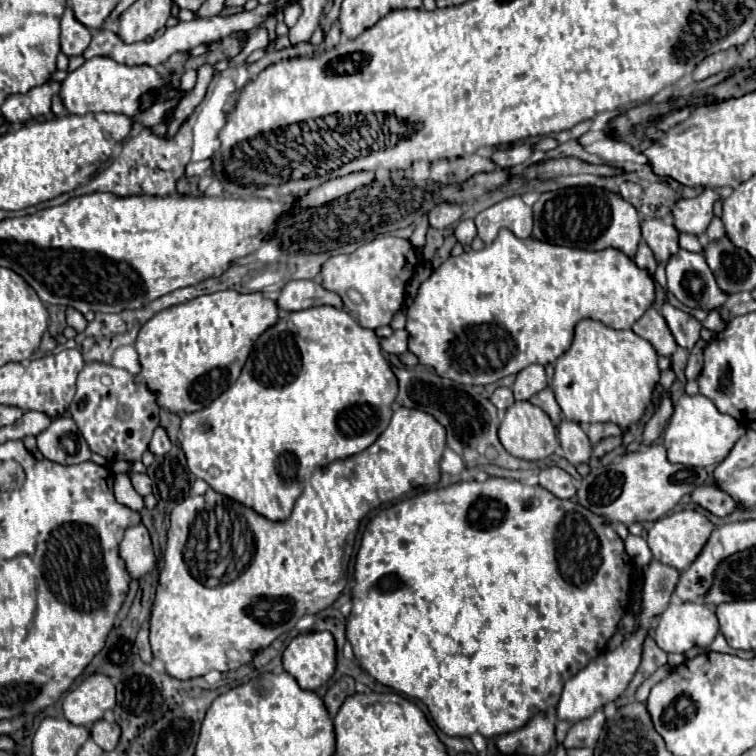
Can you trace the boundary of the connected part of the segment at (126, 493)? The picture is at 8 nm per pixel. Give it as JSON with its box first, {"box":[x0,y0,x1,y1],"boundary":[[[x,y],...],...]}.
{"box":[113,474,143,512],"boundary":[[[115,474],[113,490],[115,490],[115,498],[119,498],[131,510],[139,512],[143,508],[143,498],[135,492],[135,488],[131,486],[131,480],[129,480],[127,474]]]}

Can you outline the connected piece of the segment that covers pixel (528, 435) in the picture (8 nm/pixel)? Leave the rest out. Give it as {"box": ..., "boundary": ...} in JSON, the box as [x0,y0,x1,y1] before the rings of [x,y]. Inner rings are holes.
{"box":[499,402,559,460],"boundary":[[[515,402],[511,408],[507,408],[505,418],[499,426],[499,440],[511,456],[523,458],[523,460],[547,458],[555,452],[555,448],[559,444],[557,442],[557,430],[551,424],[549,416],[539,406],[533,406],[531,402]]]}

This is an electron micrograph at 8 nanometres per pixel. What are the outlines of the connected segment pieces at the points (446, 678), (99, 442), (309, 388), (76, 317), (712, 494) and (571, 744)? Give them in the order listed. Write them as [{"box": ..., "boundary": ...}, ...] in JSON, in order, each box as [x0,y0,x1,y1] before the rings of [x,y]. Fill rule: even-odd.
[{"box":[347,478,631,738],"boundary":[[[487,478],[485,482],[457,482],[447,488],[429,490],[419,496],[401,500],[383,508],[365,528],[361,546],[355,558],[355,588],[353,610],[347,618],[347,640],[353,646],[361,668],[383,686],[389,686],[409,698],[419,698],[431,712],[433,722],[447,736],[471,736],[475,732],[485,738],[499,736],[521,728],[535,710],[547,710],[559,702],[563,684],[581,668],[579,662],[589,662],[599,656],[607,640],[615,634],[625,612],[627,590],[631,576],[631,558],[623,548],[623,540],[615,530],[573,500],[561,500],[541,486],[527,486],[507,478]]]},{"box":[69,362,159,462],"boundary":[[[91,362],[85,364],[77,376],[77,394],[69,406],[69,414],[75,420],[79,432],[87,440],[91,452],[113,462],[123,458],[127,462],[141,460],[153,430],[159,426],[159,406],[155,404],[155,394],[149,392],[145,384],[135,384],[127,370],[113,368],[111,364]],[[101,376],[109,376],[111,384],[105,386]]]},{"box":[181,306,397,520],"boundary":[[[317,306],[317,308],[307,308],[307,310],[301,310],[301,312],[281,312],[277,324],[267,328],[257,338],[257,342],[253,346],[253,352],[247,358],[237,382],[229,390],[225,390],[215,402],[211,402],[207,408],[203,408],[199,412],[183,414],[183,420],[181,420],[181,434],[183,434],[181,448],[185,452],[189,470],[197,478],[205,480],[215,492],[253,508],[257,514],[261,514],[269,520],[285,520],[291,514],[293,504],[299,498],[307,478],[313,474],[313,470],[317,466],[325,466],[333,460],[349,458],[353,454],[359,454],[379,438],[379,434],[389,426],[391,404],[395,402],[395,396],[397,396],[397,378],[391,372],[389,364],[385,366],[385,358],[381,354],[379,338],[375,336],[373,330],[361,328],[357,324],[357,320],[351,318],[349,312],[345,312],[343,308],[335,308],[335,306]]]},{"box":[67,308,87,332],"boundary":[[[69,308],[69,310],[67,310],[67,324],[69,324],[69,326],[73,326],[77,332],[83,332],[83,330],[85,330],[85,326],[87,326],[87,320],[83,318],[83,314],[81,314],[81,312],[77,312],[77,310]]]},{"box":[691,486,735,516],"boundary":[[[699,486],[695,488],[695,492],[691,492],[691,502],[699,504],[701,508],[709,510],[715,516],[727,516],[735,510],[735,502],[729,494],[725,494],[723,490],[719,490],[717,486]]]},{"box":[563,708,605,750],"boundary":[[[599,708],[593,716],[589,716],[585,720],[579,720],[579,722],[575,722],[571,726],[571,730],[567,732],[567,738],[565,738],[563,746],[567,750],[569,748],[581,748],[581,746],[593,748],[605,727],[605,723],[605,712],[603,712],[603,708]]]}]

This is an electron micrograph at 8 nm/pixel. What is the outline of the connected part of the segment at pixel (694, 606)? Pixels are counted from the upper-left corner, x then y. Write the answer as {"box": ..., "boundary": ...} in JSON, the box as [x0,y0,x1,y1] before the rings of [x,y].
{"box":[653,602,719,654],"boundary":[[[671,602],[659,616],[653,638],[663,652],[685,654],[689,648],[709,648],[719,632],[717,616],[699,602]]]}

